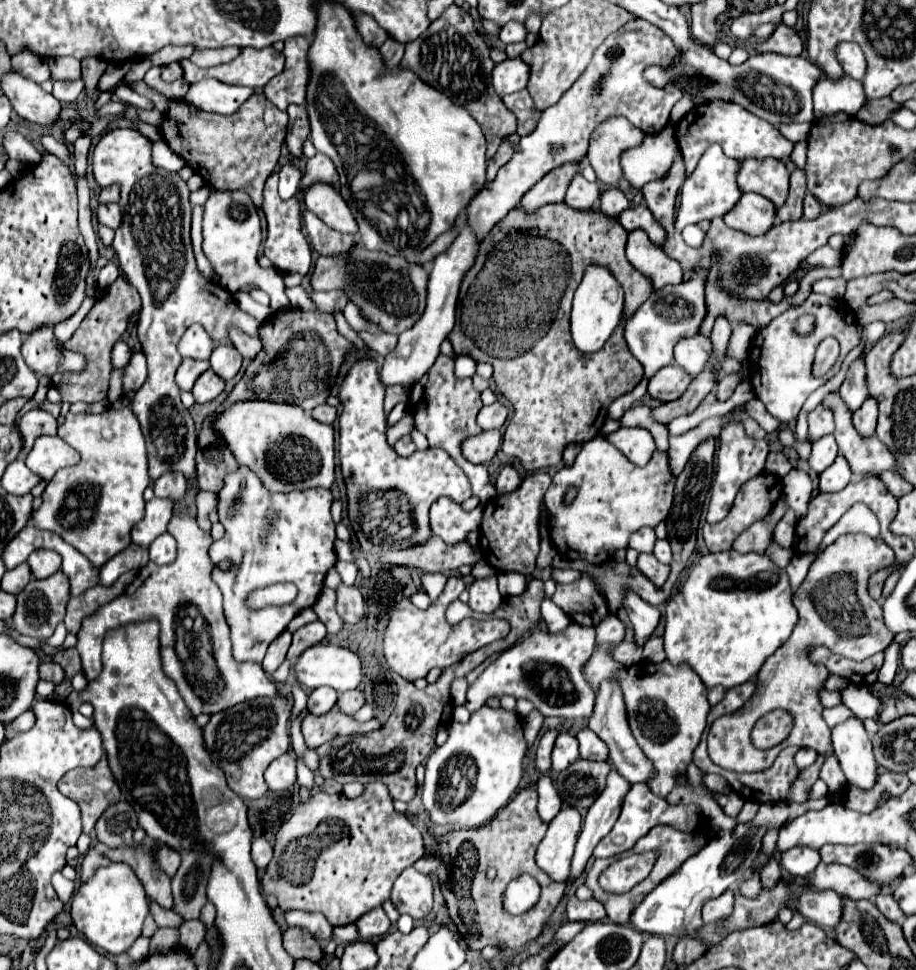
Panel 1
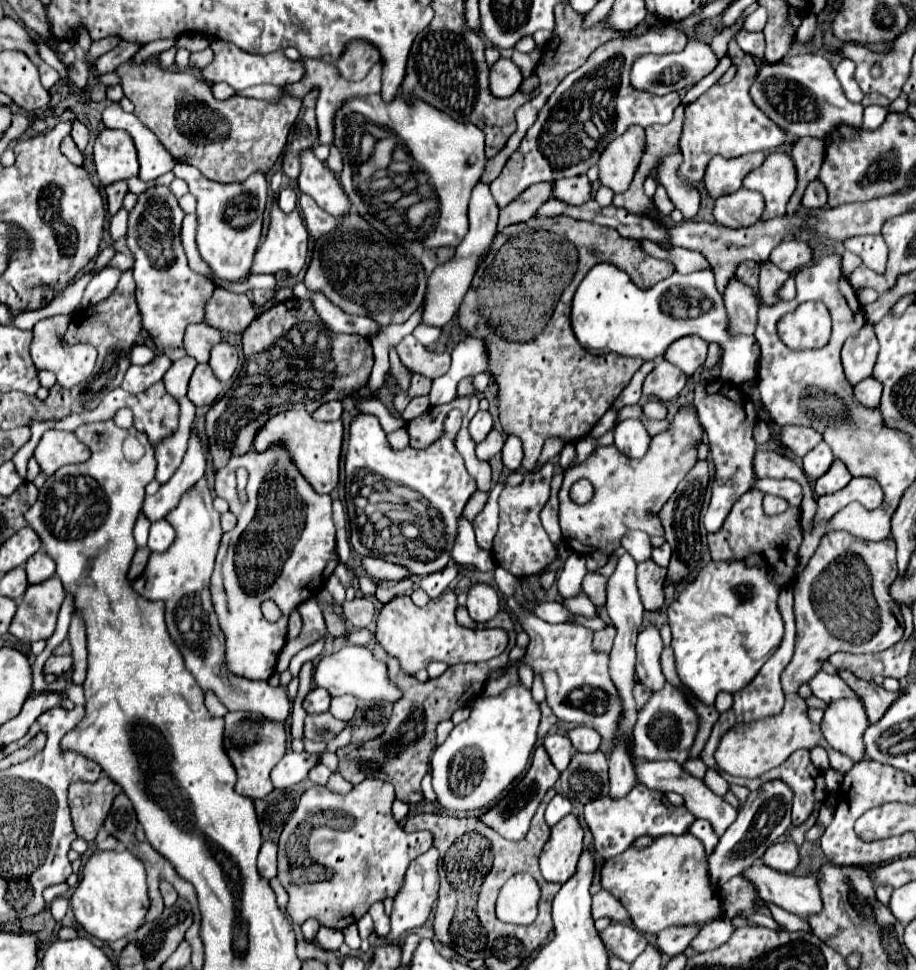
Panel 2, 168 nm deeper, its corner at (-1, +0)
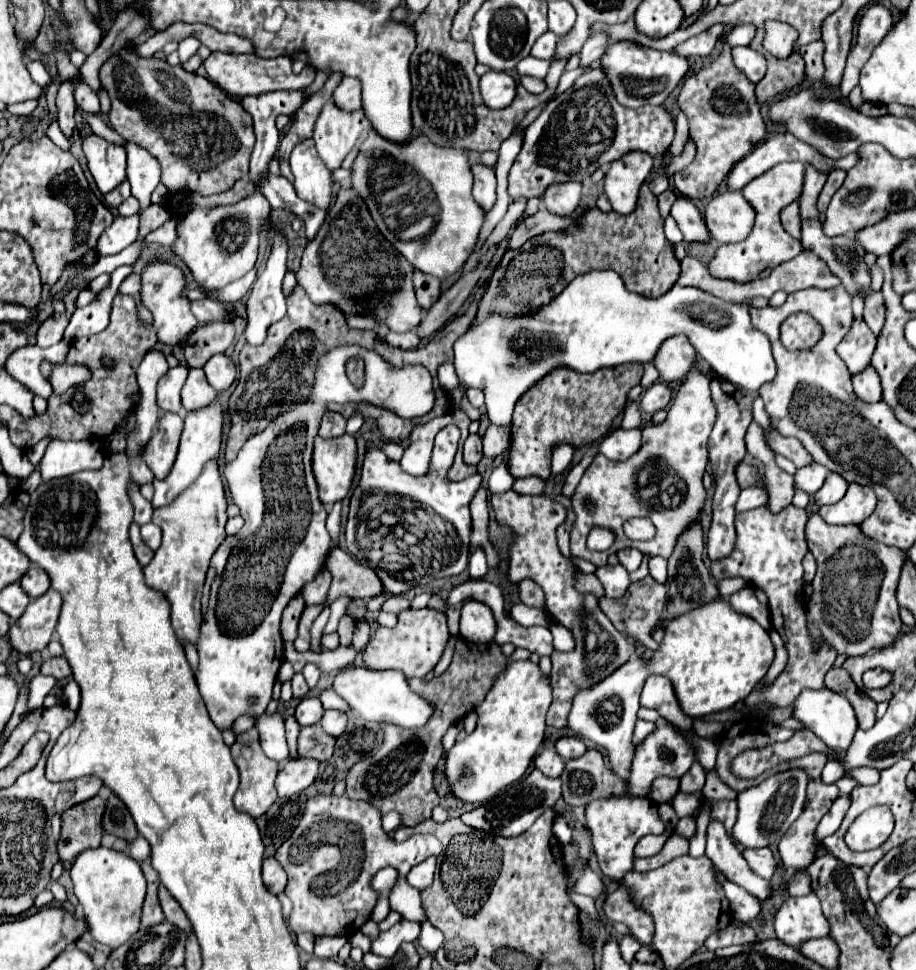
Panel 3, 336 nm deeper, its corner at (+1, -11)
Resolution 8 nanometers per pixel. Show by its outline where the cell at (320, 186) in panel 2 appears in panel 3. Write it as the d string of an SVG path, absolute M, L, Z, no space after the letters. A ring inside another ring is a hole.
M304 140L292 150L290 168L298 198L314 204L316 208L328 210L332 204L332 178L312 140Z

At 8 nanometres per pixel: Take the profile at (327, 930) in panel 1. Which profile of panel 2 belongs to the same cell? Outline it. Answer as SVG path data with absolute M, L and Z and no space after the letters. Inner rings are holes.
M316 919L304 921L304 923L302 923L302 935L304 935L304 939L306 939L306 941L314 941L318 929L320 929L320 923L318 923Z

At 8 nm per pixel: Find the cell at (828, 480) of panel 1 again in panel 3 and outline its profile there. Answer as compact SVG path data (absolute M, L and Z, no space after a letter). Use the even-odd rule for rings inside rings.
M830 472L826 482L824 482L824 486L814 494L814 502L818 506L836 504L846 494L846 488L848 488L848 482L842 476L838 476L836 472Z

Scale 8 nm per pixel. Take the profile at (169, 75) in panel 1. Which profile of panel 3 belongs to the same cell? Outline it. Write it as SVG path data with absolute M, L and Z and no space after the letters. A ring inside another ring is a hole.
M188 38L188 40L180 42L180 48L178 48L178 54L180 54L180 64L184 64L184 62L186 62L192 54L196 54L198 46L200 46L200 42L198 42L198 40L192 40L192 38Z

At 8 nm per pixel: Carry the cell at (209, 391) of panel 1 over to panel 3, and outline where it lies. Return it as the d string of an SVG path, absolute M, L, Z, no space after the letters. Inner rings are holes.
M190 370L188 380L182 388L182 406L188 412L210 406L216 400L218 392L208 384L204 370Z

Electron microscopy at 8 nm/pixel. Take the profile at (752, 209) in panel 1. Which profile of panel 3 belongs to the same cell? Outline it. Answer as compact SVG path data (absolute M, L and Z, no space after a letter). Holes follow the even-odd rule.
M724 192L712 198L704 212L706 226L716 244L744 240L752 232L754 216L754 208L744 200L740 192Z

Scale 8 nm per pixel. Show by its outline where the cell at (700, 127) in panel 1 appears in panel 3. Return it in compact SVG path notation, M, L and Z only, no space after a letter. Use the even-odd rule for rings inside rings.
M726 44L714 64L684 80L678 104L688 116L696 158L686 170L674 176L674 186L692 200L710 198L728 176L730 168L766 140L768 132L756 102L754 84L732 64L732 48Z

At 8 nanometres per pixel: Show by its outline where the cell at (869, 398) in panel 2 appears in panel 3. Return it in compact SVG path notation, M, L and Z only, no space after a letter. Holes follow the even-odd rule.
M868 366L864 372L856 374L852 378L852 384L854 384L854 394L862 402L878 402L878 400L882 400L880 378L876 376L876 370L872 366Z

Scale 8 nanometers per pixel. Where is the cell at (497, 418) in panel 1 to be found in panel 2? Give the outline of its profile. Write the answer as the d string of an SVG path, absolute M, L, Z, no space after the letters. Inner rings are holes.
M478 411L478 413L472 417L470 427L468 427L470 437L472 437L476 443L480 443L480 441L490 433L490 429L492 429L492 417L490 417L488 411Z

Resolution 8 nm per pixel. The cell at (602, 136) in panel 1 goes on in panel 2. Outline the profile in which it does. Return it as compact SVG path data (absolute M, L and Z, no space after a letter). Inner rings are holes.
M632 125L624 135L616 137L600 157L600 183L614 193L624 193L640 165L646 147L644 129Z

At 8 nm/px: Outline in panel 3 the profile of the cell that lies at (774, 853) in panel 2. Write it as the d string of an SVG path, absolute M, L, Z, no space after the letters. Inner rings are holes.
M758 848L758 850L748 850L748 852L742 852L744 858L748 860L748 866L758 874L762 876L764 880L772 880L772 876L776 874L778 870L778 862L774 860L774 854L770 848Z

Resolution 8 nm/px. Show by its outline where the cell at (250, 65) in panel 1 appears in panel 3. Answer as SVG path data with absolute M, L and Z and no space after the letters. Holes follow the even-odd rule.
M212 52L204 60L204 68L208 78L222 88L226 94L240 98L240 96L256 96L264 92L274 90L304 90L312 84L316 72L310 66L304 66L300 74L292 74L292 60L288 56L264 60L254 54L224 54L224 52Z

